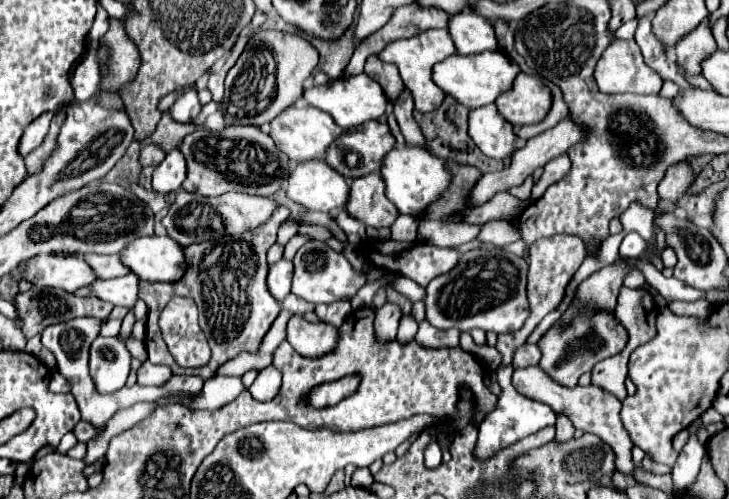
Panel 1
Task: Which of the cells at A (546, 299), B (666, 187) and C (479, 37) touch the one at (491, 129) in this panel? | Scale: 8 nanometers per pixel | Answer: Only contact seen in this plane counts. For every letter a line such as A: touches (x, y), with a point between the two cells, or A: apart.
A: apart
B: apart
C: apart

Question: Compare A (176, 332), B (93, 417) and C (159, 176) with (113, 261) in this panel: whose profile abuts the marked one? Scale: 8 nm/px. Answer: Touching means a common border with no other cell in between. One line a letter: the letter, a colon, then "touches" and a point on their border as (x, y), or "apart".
A: apart
B: apart
C: apart

